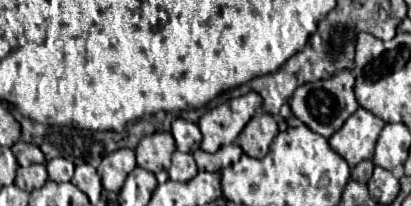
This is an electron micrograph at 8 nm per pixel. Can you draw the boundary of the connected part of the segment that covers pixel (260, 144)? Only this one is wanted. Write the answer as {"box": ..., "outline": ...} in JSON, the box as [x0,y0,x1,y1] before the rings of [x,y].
{"box":[237,113,277,159],"outline":[[[259,113],[245,125],[237,137],[237,145],[245,151],[245,155],[263,159],[269,153],[269,145],[277,133],[277,121],[267,113]]]}

